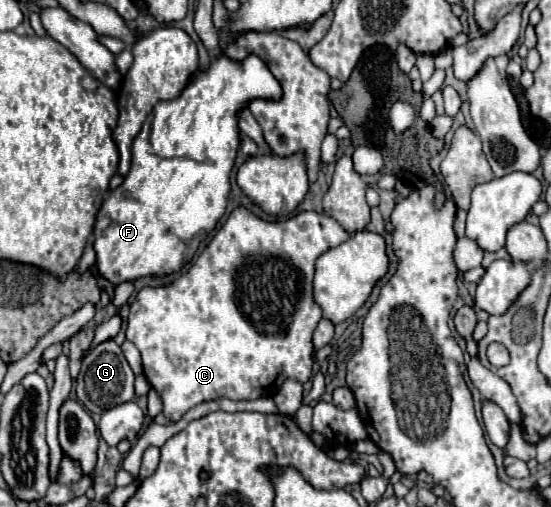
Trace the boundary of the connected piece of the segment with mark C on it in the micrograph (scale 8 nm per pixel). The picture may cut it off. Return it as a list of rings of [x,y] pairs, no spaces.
[[[239,206],[235,208],[227,222],[221,226],[221,230],[213,236],[213,240],[207,244],[207,248],[199,254],[195,264],[189,268],[187,274],[179,276],[169,288],[143,288],[135,300],[129,306],[129,318],[127,318],[127,340],[131,340],[137,350],[141,352],[143,358],[143,372],[149,380],[149,384],[159,392],[163,398],[163,414],[171,422],[179,422],[187,410],[193,406],[207,402],[207,400],[217,400],[217,398],[229,398],[229,400],[255,400],[261,396],[275,396],[275,392],[281,388],[277,384],[283,384],[285,380],[297,380],[297,382],[307,382],[313,376],[313,356],[315,356],[315,346],[313,346],[313,332],[323,318],[321,306],[313,298],[313,274],[315,274],[315,262],[321,254],[325,254],[331,248],[337,248],[349,238],[349,234],[337,224],[337,220],[329,218],[327,214],[317,214],[317,212],[299,212],[295,218],[287,218],[283,222],[265,222],[251,210]]]

